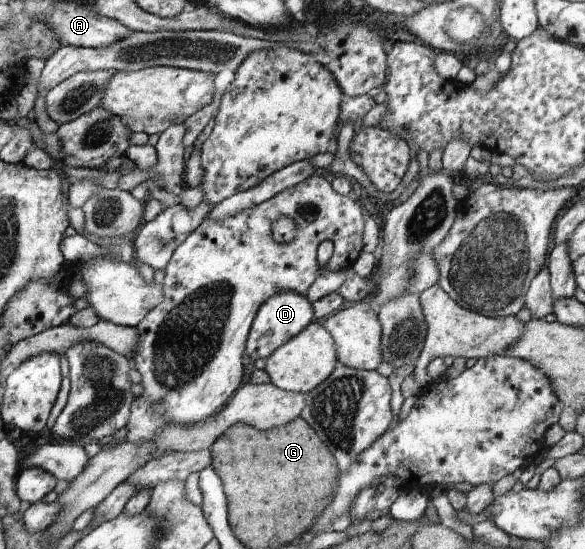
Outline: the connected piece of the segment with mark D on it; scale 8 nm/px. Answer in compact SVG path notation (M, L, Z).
M294 291L275 293L265 304L261 305L260 311L253 321L246 353L254 360L268 359L278 348L286 345L298 333L304 332L306 326L312 323L312 319L314 319L312 303L306 299L306 295L298 295Z

